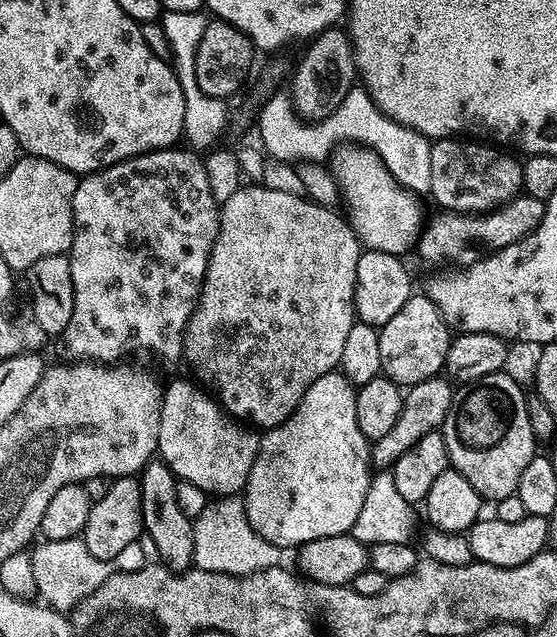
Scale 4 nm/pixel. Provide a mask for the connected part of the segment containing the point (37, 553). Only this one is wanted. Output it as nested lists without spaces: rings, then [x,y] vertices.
[[[81,537],[59,539],[58,541],[42,540],[40,543],[34,544],[28,554],[29,566],[37,584],[37,597],[46,606],[58,611],[72,610],[74,605],[89,595],[95,587],[103,584],[112,573],[118,571],[126,573],[145,566],[147,557],[145,557],[143,545],[138,540],[123,547],[123,551],[119,551],[119,555],[112,561],[104,561],[95,559],[95,555],[91,555],[91,551],[87,551],[87,543]]]

